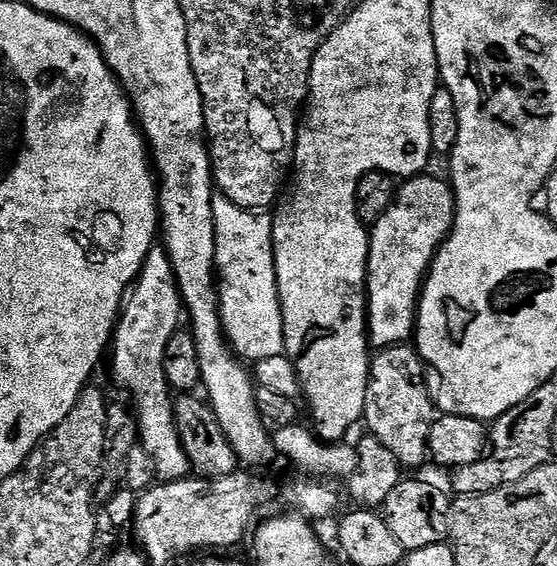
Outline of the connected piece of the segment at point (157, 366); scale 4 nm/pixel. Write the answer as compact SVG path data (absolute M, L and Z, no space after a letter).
M156 245L144 259L139 278L126 296L125 306L115 324L109 359L111 355L111 367L115 370L116 381L125 390L135 394L133 407L137 412L141 445L145 453L153 457L153 465L157 465L160 473L191 471L191 463L185 457L185 449L177 433L173 392L163 372L165 345L169 345L169 337L173 337L181 327L179 311L181 315L179 282L175 280L171 258L167 255L166 246Z

